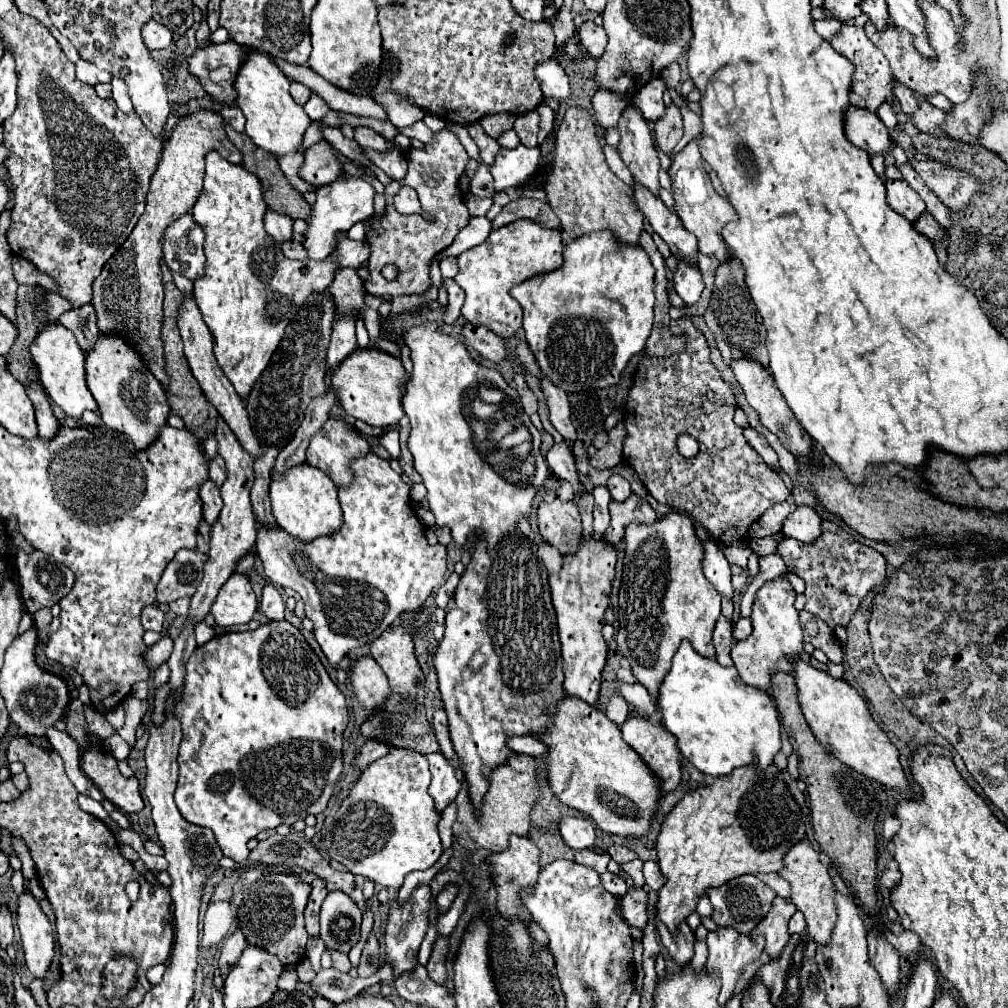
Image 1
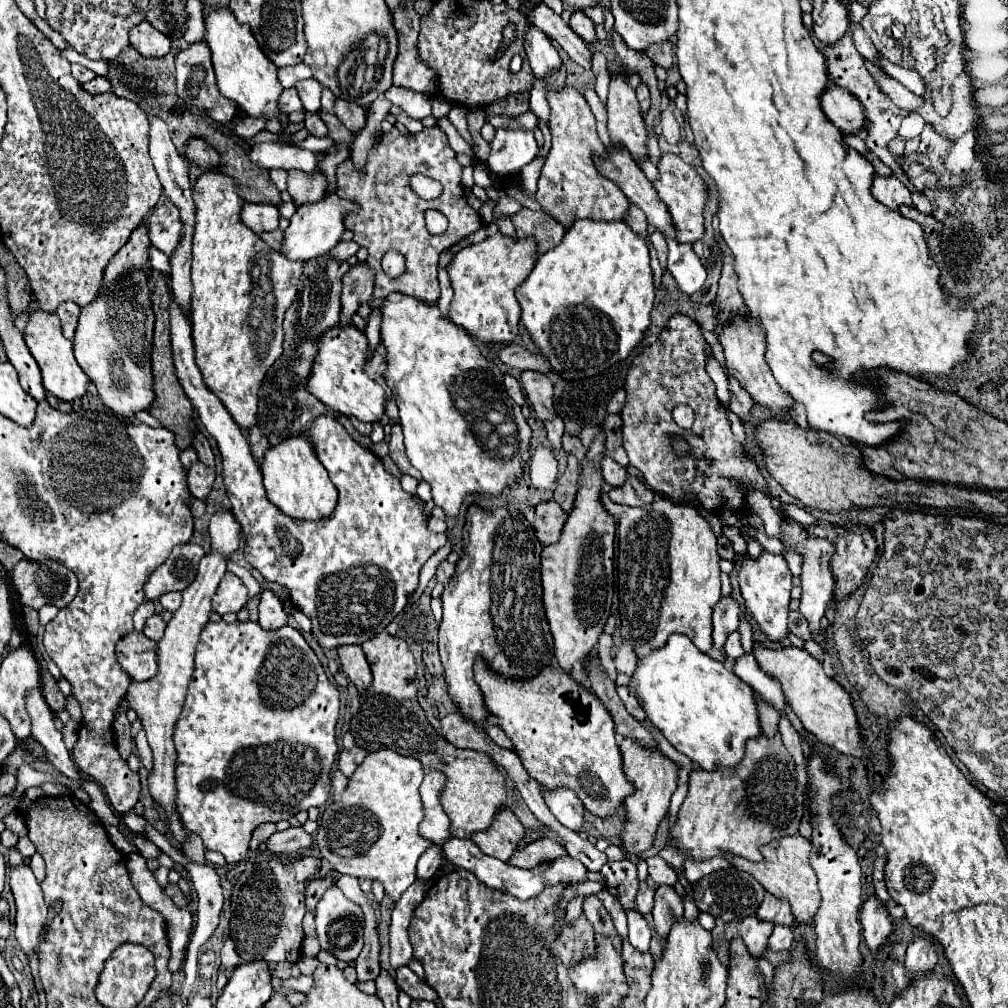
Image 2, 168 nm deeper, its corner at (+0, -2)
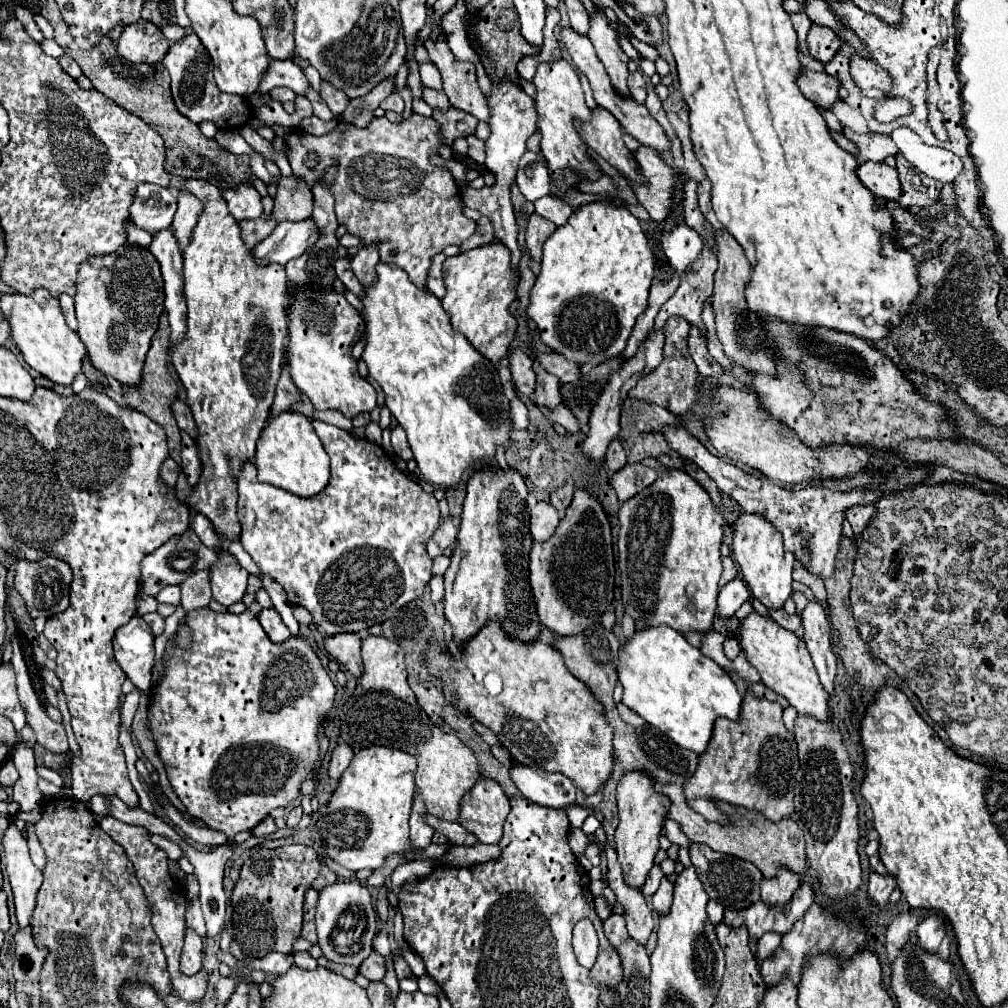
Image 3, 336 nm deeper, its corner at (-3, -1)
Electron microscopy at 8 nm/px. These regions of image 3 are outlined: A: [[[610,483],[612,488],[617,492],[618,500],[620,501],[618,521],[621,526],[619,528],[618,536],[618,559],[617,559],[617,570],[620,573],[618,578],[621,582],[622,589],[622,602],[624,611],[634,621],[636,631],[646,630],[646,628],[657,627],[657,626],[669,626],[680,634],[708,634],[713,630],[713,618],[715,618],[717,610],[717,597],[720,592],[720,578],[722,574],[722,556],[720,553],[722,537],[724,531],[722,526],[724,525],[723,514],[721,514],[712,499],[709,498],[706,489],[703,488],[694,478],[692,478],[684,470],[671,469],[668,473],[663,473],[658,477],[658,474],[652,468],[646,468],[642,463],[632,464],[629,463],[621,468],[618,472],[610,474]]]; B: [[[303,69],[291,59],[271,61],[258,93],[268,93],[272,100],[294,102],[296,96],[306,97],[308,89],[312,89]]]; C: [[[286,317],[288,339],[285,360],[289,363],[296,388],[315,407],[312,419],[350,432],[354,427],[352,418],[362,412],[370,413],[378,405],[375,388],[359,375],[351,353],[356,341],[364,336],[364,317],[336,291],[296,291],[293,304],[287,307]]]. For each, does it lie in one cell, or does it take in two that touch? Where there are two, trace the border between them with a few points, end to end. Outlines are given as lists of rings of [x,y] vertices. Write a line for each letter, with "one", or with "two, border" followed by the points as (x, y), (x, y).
A: two, border (658, 477), (629, 499), (620, 503)
B: two, border (268, 93), (276, 86), (283, 86), (298, 94)
C: two, border (316, 410), (338, 409), (350, 419)

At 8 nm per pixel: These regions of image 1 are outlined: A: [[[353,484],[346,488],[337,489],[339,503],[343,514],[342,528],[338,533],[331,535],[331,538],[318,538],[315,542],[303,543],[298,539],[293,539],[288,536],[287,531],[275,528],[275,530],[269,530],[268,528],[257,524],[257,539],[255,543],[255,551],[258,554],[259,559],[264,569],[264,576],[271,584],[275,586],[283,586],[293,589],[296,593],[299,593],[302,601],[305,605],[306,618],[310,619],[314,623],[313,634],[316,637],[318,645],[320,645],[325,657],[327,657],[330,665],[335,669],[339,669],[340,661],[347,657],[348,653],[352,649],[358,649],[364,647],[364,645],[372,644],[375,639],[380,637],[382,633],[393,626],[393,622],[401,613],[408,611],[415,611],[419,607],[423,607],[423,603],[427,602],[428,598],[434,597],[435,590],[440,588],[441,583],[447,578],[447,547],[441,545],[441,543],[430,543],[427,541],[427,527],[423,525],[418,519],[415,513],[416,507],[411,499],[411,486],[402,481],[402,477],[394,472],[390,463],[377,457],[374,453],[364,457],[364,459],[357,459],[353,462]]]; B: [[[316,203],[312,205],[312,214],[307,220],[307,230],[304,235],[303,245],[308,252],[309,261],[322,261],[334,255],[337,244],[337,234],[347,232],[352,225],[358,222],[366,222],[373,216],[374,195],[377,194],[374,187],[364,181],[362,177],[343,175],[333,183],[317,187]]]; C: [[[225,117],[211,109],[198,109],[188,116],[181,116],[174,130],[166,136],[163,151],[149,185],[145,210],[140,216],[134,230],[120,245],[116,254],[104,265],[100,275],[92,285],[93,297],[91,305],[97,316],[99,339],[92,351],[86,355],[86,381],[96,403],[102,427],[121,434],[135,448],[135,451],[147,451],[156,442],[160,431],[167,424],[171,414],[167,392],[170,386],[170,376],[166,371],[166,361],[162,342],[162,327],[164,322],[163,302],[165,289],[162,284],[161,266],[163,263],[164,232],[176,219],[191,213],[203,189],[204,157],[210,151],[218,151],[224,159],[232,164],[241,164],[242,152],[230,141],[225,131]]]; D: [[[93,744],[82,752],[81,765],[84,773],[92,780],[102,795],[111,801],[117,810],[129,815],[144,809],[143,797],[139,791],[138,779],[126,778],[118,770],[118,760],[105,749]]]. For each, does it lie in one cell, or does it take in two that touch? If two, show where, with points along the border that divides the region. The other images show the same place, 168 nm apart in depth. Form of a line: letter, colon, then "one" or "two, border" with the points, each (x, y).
A: one
B: one
C: two, border (100, 336), (111, 333), (122, 337), (132, 347), (146, 369), (166, 392)
D: one

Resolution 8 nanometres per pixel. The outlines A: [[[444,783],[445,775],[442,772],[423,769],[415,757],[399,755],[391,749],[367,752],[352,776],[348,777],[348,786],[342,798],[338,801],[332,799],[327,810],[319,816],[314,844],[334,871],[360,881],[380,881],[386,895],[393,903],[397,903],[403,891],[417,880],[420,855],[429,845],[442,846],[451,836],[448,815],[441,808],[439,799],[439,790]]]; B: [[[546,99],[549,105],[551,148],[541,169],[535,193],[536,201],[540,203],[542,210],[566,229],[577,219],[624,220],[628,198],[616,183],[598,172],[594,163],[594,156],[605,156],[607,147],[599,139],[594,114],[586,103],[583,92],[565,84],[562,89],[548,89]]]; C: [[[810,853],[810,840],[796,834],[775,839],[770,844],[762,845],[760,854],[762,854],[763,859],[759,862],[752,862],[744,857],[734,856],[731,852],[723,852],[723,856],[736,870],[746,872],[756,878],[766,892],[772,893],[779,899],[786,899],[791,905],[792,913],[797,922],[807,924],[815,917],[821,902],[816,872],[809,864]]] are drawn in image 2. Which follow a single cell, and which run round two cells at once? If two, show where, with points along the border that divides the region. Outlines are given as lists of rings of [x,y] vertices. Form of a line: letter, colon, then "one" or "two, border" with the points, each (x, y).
A: two, border (425, 770), (418, 787), (423, 817), (418, 824), (417, 831), (426, 840), (433, 843)
B: one
C: one

